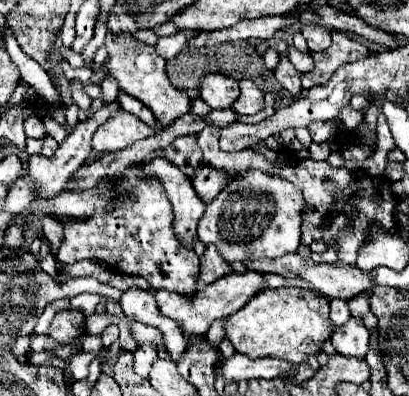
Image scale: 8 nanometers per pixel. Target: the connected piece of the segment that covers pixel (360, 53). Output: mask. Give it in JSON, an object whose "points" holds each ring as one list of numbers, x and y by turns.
{"points":[[332,31,332,45,326,51,312,53,314,71,302,75,302,87,310,89,316,85,322,85,332,77,332,73,338,67,364,57,368,57,368,49,360,41,350,39,346,33]]}

